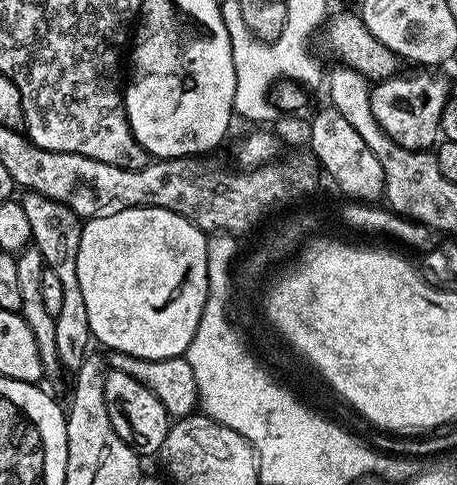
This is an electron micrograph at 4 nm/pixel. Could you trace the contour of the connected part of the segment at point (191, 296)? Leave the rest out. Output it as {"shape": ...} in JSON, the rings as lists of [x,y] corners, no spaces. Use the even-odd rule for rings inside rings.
{"shape":[[[129,207],[106,213],[100,217],[88,217],[83,221],[81,247],[77,247],[77,283],[81,283],[81,296],[85,299],[85,312],[89,314],[91,336],[104,345],[104,350],[113,353],[133,355],[137,359],[173,359],[182,357],[187,352],[193,335],[197,333],[197,323],[201,323],[201,311],[209,291],[209,263],[207,262],[207,238],[204,230],[198,229],[193,222],[161,207]]]}

